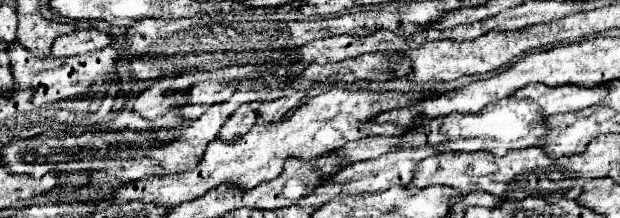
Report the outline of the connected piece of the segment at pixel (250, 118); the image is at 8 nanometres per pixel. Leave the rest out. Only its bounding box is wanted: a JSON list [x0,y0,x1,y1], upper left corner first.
[218,107,256,141]

